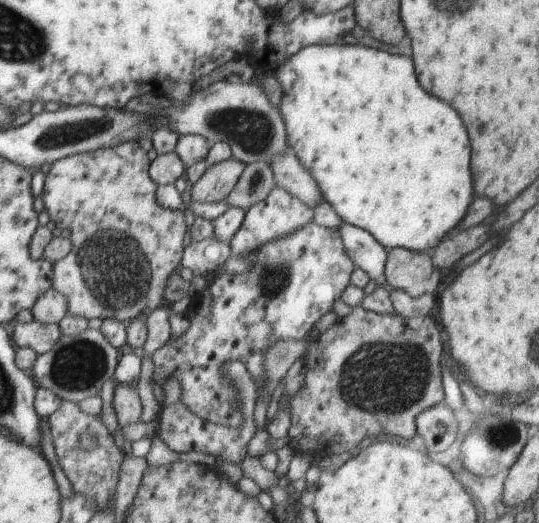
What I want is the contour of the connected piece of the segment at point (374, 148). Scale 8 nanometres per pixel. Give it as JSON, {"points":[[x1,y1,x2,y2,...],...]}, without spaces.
{"points":[[336,43,309,45,297,51,284,63,279,63,275,78,279,80,281,90,283,90,281,104,277,108,285,123,288,146,290,150,293,150,303,168,306,168,316,180,322,198,331,204,339,218,366,230,375,237,381,246,390,249,401,247,412,251,420,250,432,253,445,237,451,236,450,230,461,222,473,200,473,182,471,182,471,166,469,166,469,152,471,152,469,138,467,138,467,130,465,130,459,114,449,104,441,102,435,96,429,96,417,84,417,74,413,68,413,60,409,56,399,56,364,45]]}

